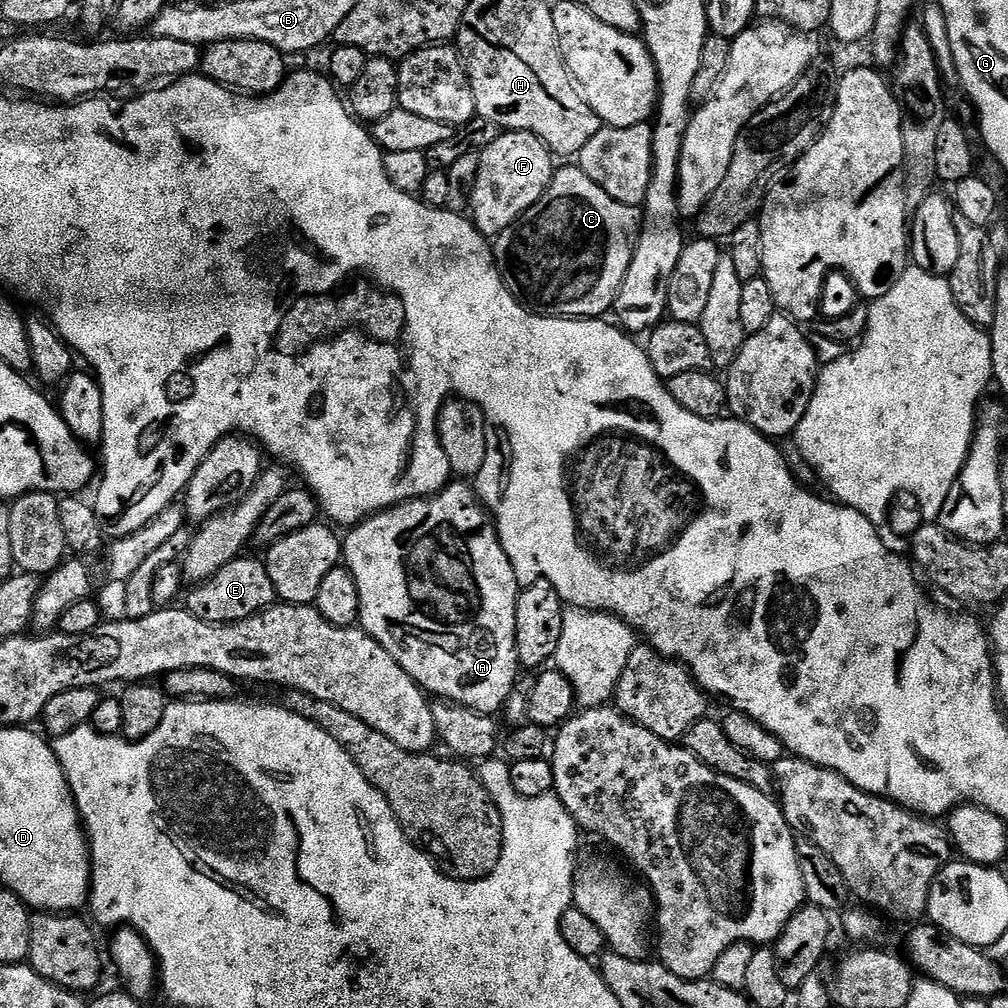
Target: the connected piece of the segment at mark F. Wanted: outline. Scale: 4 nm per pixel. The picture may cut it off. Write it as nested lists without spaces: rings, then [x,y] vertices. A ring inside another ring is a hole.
[[[504,130],[499,135],[497,140],[492,140],[485,148],[479,149],[478,178],[474,182],[470,197],[470,219],[485,238],[498,237],[511,224],[518,222],[518,218],[522,218],[522,214],[526,214],[526,210],[530,210],[530,206],[534,206],[534,202],[542,198],[542,194],[550,186],[554,171],[554,153],[534,134]]]

